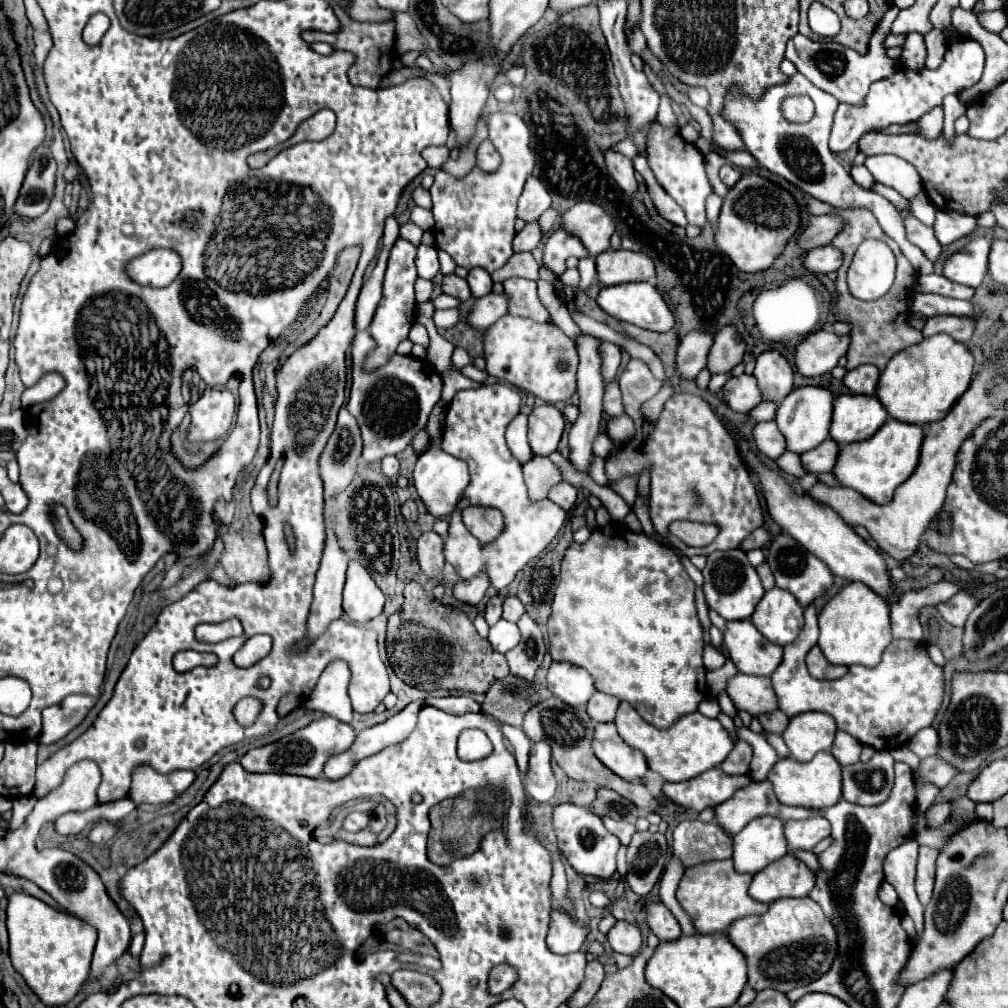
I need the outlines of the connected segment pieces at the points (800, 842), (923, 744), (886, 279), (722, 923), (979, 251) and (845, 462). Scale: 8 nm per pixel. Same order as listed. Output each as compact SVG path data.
M815 815L815 819L803 819L803 821L787 821L785 823L785 837L789 843L789 849L805 849L811 851L821 839L831 835L831 825L823 815Z
M927 727L923 731L919 731L909 743L907 747L919 757L919 759L925 759L929 755L937 755L939 751L939 735L937 735L937 729L933 727Z
M867 239L853 257L847 283L851 295L861 301L879 299L889 291L895 277L895 255L882 241Z
M731 859L707 861L685 869L677 887L677 901L683 907L683 911L691 917L697 933L727 931L727 927L741 917L767 913L767 905L751 899L747 893L751 879L751 873L737 873Z
M987 237L971 239L963 251L951 253L943 261L943 275L967 287L979 287L987 273L987 255L991 241Z
M889 419L871 439L863 443L843 445L833 469L841 485L851 487L875 503L889 503L893 491L913 475L919 463L923 443L923 427Z

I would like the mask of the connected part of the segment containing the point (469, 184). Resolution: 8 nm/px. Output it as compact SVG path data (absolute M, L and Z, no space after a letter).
M491 113L487 123L489 139L501 155L499 171L485 173L479 171L479 167L473 167L465 177L457 179L439 169L431 187L431 197L435 215L435 245L447 251L455 263L465 269L483 267L493 273L513 255L517 199L535 167L535 155L531 149L531 133L519 115Z

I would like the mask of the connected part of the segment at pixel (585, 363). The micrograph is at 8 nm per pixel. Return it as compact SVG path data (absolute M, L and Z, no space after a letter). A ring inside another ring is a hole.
M581 333L577 337L577 351L579 351L579 371L577 371L577 387L579 387L579 417L573 423L571 431L569 431L569 461L571 465L581 471L581 473L589 473L589 467L593 463L593 439L599 433L599 425L601 425L601 401L603 401L603 377L601 377L601 357L599 357L599 347L601 347L601 339Z

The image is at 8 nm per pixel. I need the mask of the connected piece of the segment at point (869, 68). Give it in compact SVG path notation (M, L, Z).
M891 7L885 17L882 17L878 23L872 37L870 39L869 53L867 55L859 55L853 49L847 49L835 41L811 41L809 37L797 33L795 37L791 37L787 41L787 51L785 51L785 59L789 59L791 63L795 63L797 71L801 75L805 75L815 87L819 87L821 91L833 95L839 103L847 103L847 105L859 105L863 103L869 85L877 79L883 79L887 75L891 75L897 69L897 61L889 59L885 55L885 47L883 47L883 39L891 27L891 21L895 21L899 13L899 7Z

